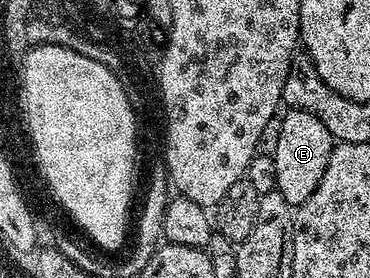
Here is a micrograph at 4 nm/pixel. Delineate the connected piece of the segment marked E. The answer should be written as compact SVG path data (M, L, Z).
M289 109L282 117L282 133L278 135L278 148L273 152L276 169L276 188L286 196L286 204L298 207L318 188L318 180L322 180L322 172L326 172L326 164L330 164L330 152L334 140L330 132L326 132L326 124L305 110Z

